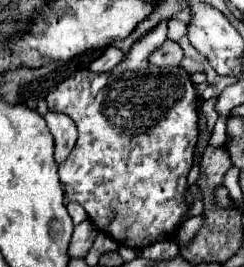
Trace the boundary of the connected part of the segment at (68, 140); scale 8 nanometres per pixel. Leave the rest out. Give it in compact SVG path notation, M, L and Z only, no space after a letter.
M48 111L44 115L44 119L54 137L54 159L56 159L56 163L62 163L62 161L66 161L66 157L70 155L70 149L76 143L76 137L78 137L76 125L64 113L54 113L54 111Z

